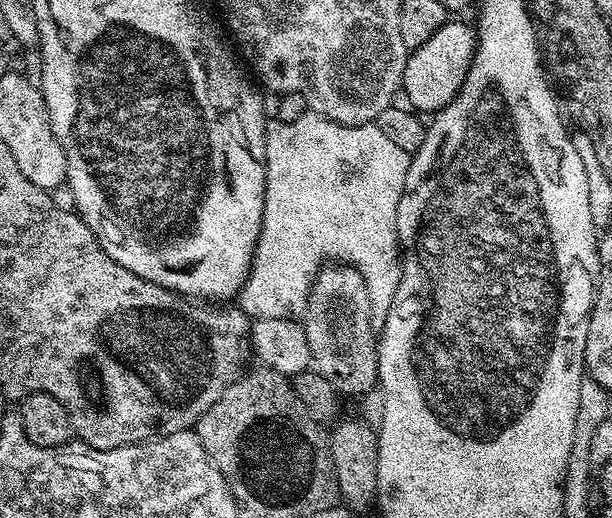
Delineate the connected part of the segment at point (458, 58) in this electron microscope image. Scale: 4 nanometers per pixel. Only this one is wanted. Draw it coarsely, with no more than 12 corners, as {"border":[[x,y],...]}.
{"border":[[450,19],[407,56],[401,92],[433,115],[466,81],[475,26]]}

